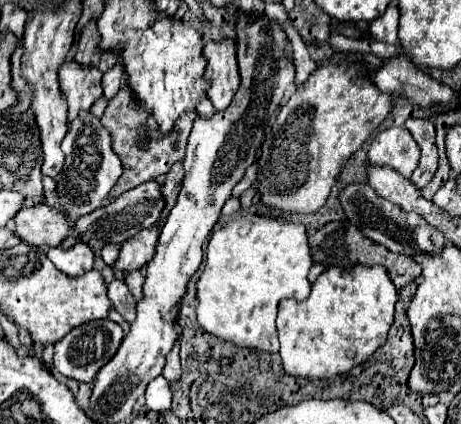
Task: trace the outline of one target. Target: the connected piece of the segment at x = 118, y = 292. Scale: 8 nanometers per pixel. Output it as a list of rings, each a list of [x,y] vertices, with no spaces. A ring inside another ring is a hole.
[[[113,280],[109,284],[109,298],[111,298],[115,310],[131,324],[131,318],[135,318],[137,300],[133,298],[131,290],[127,288],[127,284],[123,280]]]

